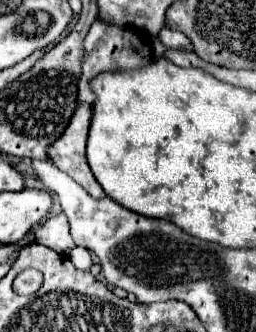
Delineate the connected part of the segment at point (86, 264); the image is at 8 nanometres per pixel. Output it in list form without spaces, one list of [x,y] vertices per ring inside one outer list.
[[[74,248],[70,254],[68,254],[70,262],[80,270],[90,270],[92,266],[92,258],[90,258],[90,252],[86,248]]]

